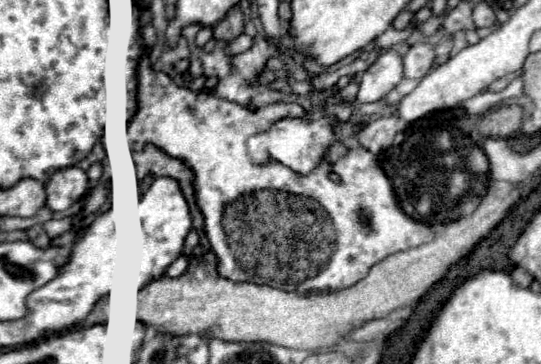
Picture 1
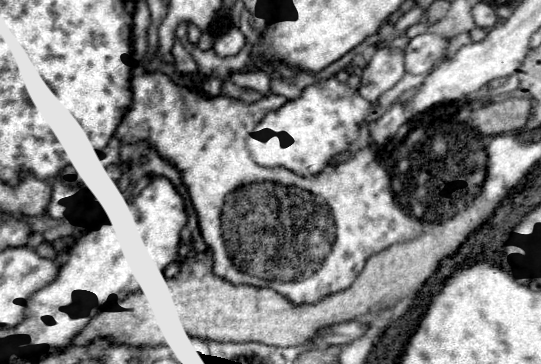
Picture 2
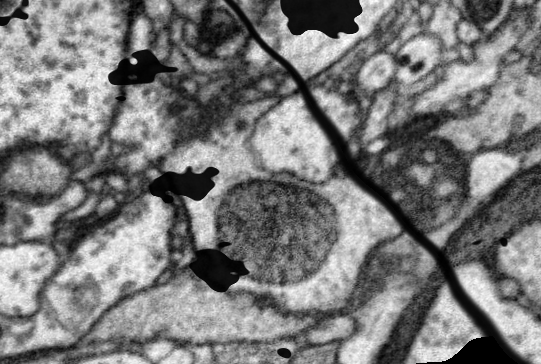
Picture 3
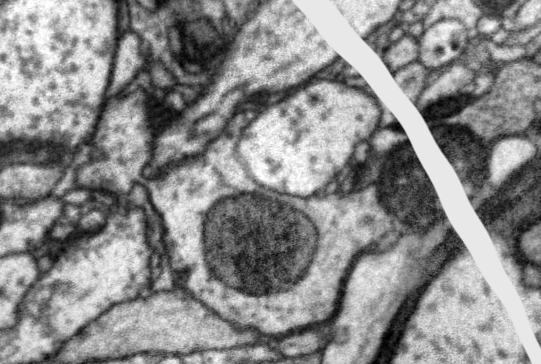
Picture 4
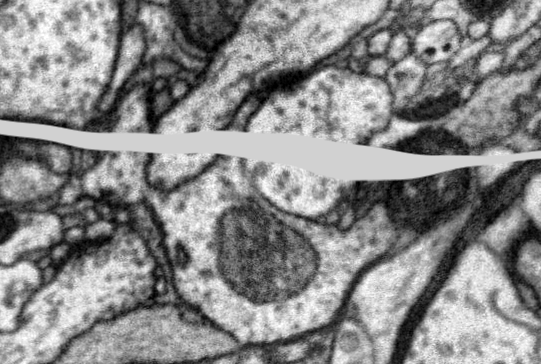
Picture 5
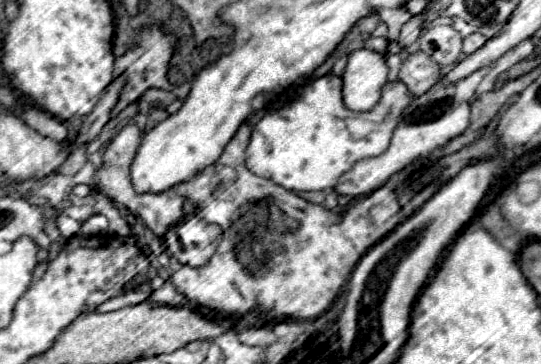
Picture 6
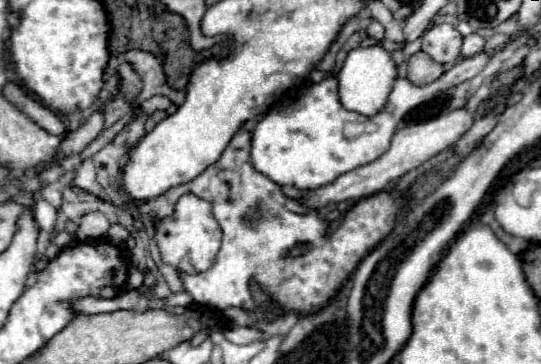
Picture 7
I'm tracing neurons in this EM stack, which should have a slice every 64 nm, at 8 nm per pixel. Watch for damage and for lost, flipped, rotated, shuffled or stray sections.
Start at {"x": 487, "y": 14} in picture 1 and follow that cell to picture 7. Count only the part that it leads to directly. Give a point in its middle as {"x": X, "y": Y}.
{"x": 473, "y": 45}

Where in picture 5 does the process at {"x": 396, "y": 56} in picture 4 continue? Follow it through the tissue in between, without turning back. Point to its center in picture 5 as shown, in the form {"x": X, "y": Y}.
{"x": 401, "y": 44}

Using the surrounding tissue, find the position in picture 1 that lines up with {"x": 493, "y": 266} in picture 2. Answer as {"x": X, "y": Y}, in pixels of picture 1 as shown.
{"x": 500, "y": 267}

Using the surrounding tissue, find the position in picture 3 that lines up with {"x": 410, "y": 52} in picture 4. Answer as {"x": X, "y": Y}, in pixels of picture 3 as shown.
{"x": 391, "y": 65}

